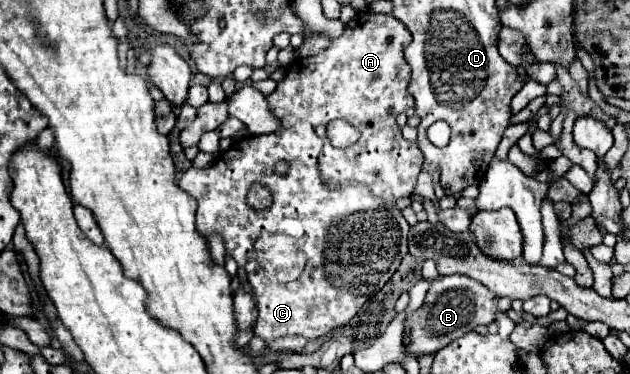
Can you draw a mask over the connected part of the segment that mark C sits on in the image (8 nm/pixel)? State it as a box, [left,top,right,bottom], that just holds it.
[180,122,408,344]

